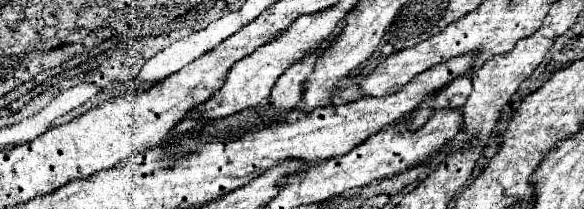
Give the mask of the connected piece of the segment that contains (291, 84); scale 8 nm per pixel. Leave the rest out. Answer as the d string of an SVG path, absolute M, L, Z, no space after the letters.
M319 49L315 53L307 53L299 63L291 65L283 73L283 77L279 77L279 81L271 89L271 105L275 109L285 111L285 109L297 107L297 103L301 101L303 83L311 75L311 69L313 69L317 57L319 57Z

